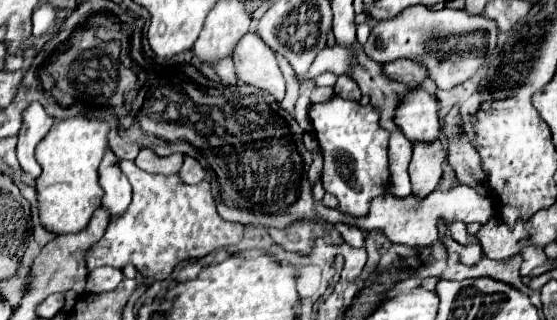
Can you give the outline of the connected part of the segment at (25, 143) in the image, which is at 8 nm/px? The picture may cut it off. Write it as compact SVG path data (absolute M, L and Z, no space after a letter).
M32 103L22 111L22 127L18 133L18 163L22 171L32 179L40 175L40 165L34 159L34 149L46 137L52 123L52 117L40 103Z

